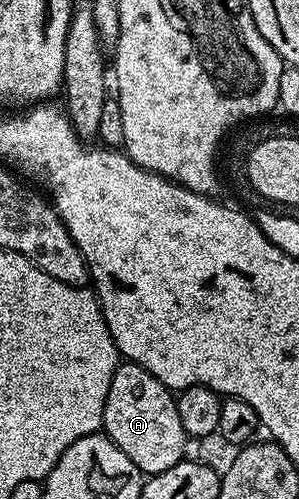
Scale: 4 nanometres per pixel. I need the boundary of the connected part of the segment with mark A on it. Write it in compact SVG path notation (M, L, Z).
M121 361L111 378L103 409L102 428L111 442L141 470L142 476L158 475L186 458L187 436L183 421L179 421L179 409L174 392L164 387L147 369L137 363Z

